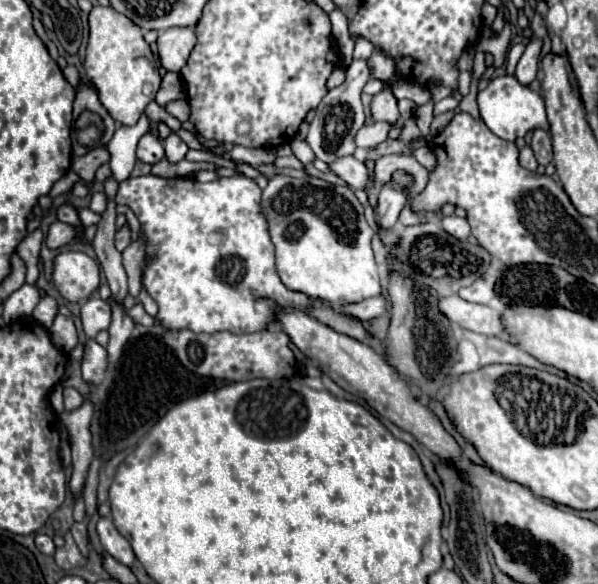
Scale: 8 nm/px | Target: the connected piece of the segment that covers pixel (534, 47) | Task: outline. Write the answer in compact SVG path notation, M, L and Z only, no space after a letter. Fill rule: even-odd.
M531 38L531 42L527 44L517 70L515 70L515 78L521 84L531 84L539 72L539 60L541 60L541 48L543 48L543 40L541 38Z

